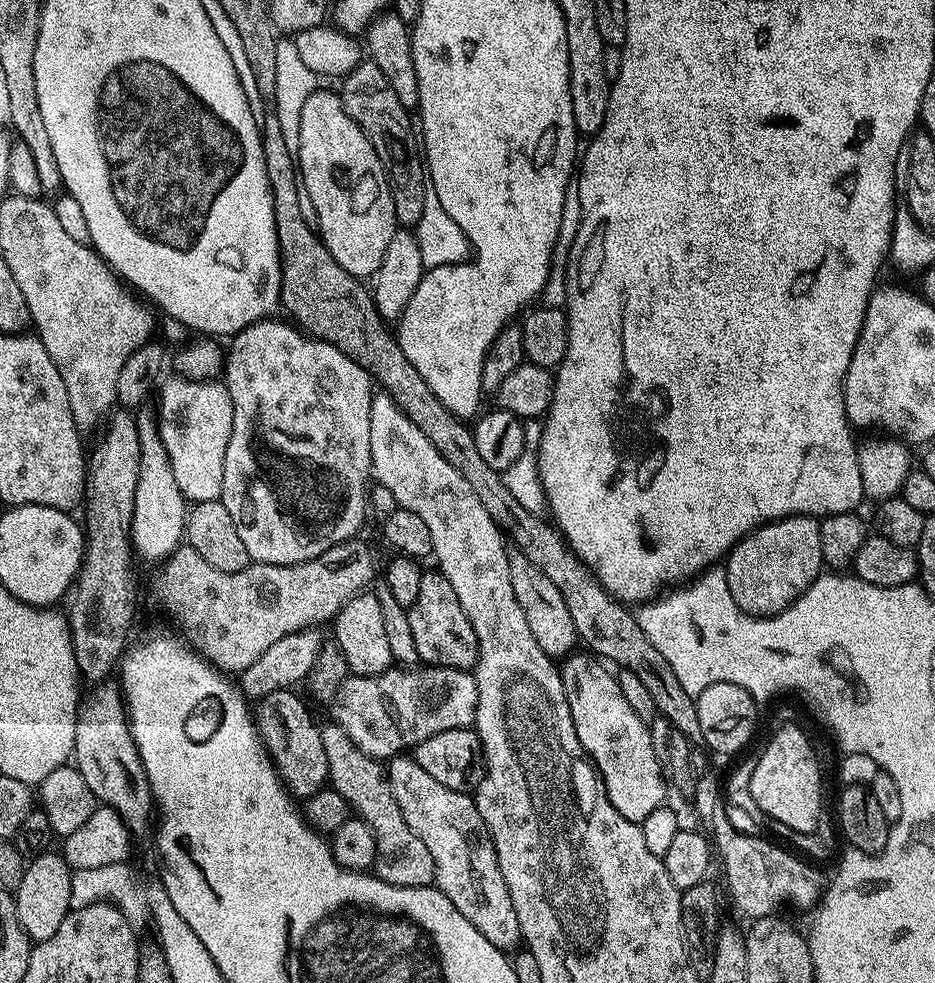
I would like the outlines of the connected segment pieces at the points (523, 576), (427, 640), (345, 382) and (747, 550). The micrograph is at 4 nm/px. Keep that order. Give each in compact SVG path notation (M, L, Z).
M519 550L509 551L510 582L514 585L514 598L518 598L518 606L522 606L522 614L526 614L526 622L530 630L534 630L534 638L538 638L538 646L548 656L553 658L564 658L573 651L572 648L578 644L578 635L574 626L574 618L570 616L570 609L562 598L562 590L526 558Z
M425 571L422 586L418 590L418 602L414 602L407 611L411 633L414 634L415 649L425 665L438 664L447 668L475 669L480 653L478 638L470 626L470 618L466 618L458 602L458 594L454 594L454 586L450 586L443 572Z
M265 318L254 322L250 326L246 326L243 330L231 337L230 346L227 345L226 355L223 357L222 383L228 387L230 394L230 402L232 403L232 429L230 430L230 442L226 442L226 462L222 466L222 490L220 491L220 499L226 506L226 510L230 510L230 518L234 518L234 526L238 526L238 534L242 537L242 542L246 546L246 554L250 554L253 562L258 564L277 564L278 566L286 566L287 564L297 564L298 562L306 562L310 558L320 556L326 550L330 550L330 546L338 546L344 540L353 539L357 535L356 532L364 524L364 515L370 512L370 481L373 479L372 459L370 458L370 406L372 405L372 397L374 395L374 381L368 375L368 370L361 366L358 362L354 362L354 358L350 358L338 346L334 346L325 340L317 340L305 334L299 327L293 326L291 323L283 324L277 318Z
M788 516L785 520L775 520L773 524L763 524L763 526L754 529L749 536L745 536L743 540L739 540L733 546L732 551L726 557L726 582L730 586L730 594L734 594L734 602L738 602L738 606L742 611L749 612L751 616L777 616L782 610L786 610L792 605L822 575L822 569L824 567L822 538L820 537L820 520L815 516Z

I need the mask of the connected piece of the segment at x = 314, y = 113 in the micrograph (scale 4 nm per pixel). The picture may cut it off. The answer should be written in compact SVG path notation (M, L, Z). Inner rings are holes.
M317 90L310 94L310 98L306 98L306 106L302 106L302 118L298 126L298 146L294 150L294 155L298 165L298 179L302 185L302 191L310 196L310 201L314 202L319 222L318 235L324 241L324 247L327 248L328 253L332 255L332 264L357 278L375 277L376 271L382 266L382 258L386 258L386 246L390 246L390 238L394 238L394 234L398 230L396 199L392 196L392 187L388 185L388 173L384 171L384 163L380 161L376 153L376 145L370 142L370 138L358 126L358 122L354 122L354 118L350 118L350 114L346 114L343 99L337 93L335 96L332 92Z

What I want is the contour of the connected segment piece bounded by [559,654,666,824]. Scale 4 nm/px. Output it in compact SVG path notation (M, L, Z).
M592 654L576 655L569 655L559 665L559 670L566 698L570 702L574 730L578 730L578 742L582 742L596 771L603 778L614 810L618 810L622 818L640 824L650 818L654 810L666 804L666 772L661 760L654 754L651 727L645 720L638 718L638 714L634 714L633 707L626 702L618 686L616 676L608 673L607 663Z

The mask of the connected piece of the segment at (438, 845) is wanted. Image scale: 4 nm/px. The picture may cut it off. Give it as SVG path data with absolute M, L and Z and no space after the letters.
M408 754L391 757L387 761L388 781L390 790L394 794L394 802L398 802L398 810L402 810L402 818L406 818L406 826L422 838L426 850L430 850L430 858L434 858L434 870L436 871L435 887L440 889L454 906L458 906L458 914L466 918L475 926L493 946L501 950L515 949L521 943L520 923L518 914L514 912L514 902L510 898L510 890L506 886L506 878L502 876L502 870L498 864L498 854L492 841L492 835L488 827L482 822L482 814L478 814L478 806L475 799L467 792L450 790L450 786L442 786L418 766L415 758Z

